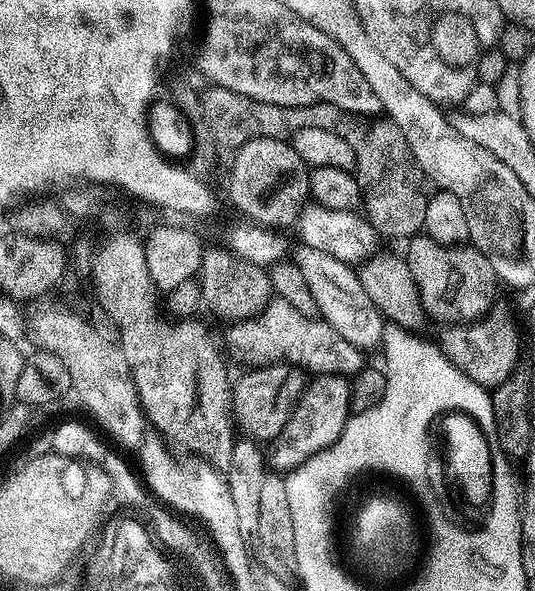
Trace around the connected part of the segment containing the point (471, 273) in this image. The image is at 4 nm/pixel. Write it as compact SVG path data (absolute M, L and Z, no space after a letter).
M417 235L407 242L406 260L410 275L420 292L420 308L445 326L480 320L494 304L498 278L490 259L471 244L442 245L427 235Z

